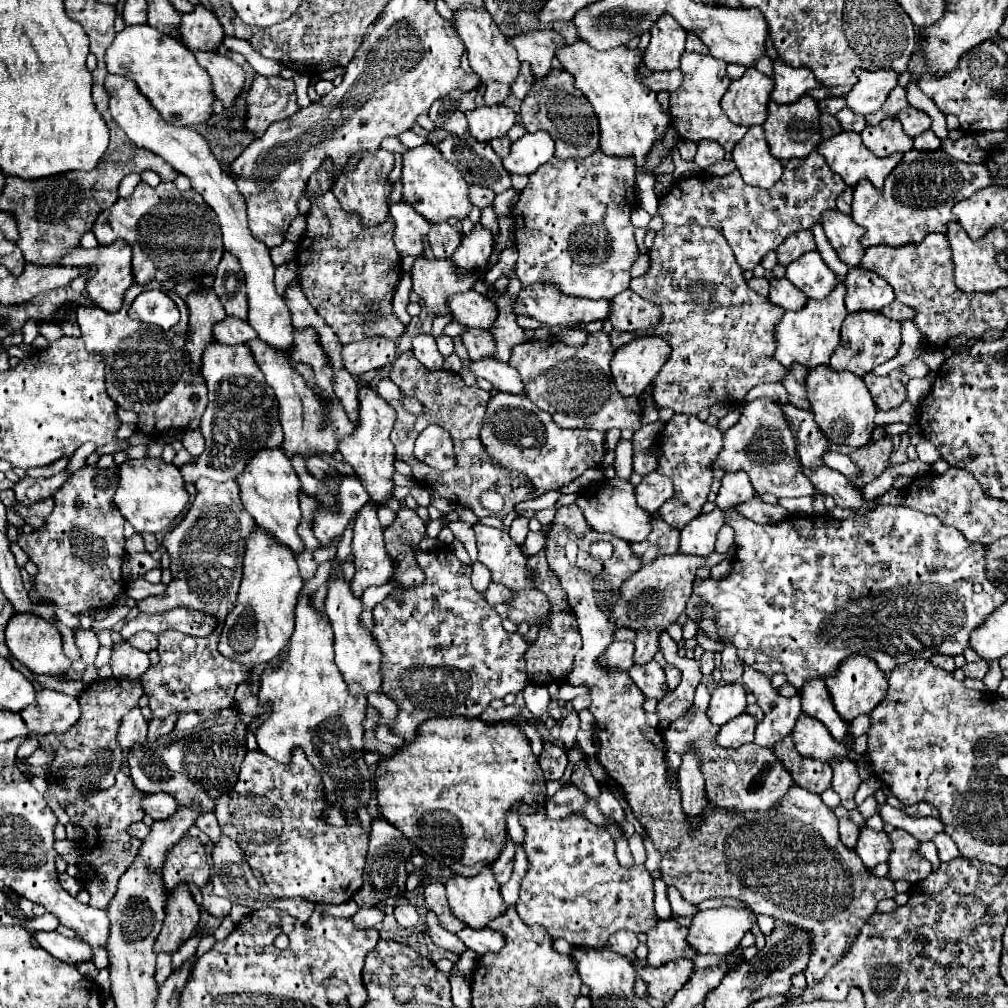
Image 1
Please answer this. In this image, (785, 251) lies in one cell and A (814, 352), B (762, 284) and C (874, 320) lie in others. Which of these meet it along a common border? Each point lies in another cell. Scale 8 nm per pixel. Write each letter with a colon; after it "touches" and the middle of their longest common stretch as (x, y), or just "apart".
A: touches (814, 238)
B: apart
C: apart

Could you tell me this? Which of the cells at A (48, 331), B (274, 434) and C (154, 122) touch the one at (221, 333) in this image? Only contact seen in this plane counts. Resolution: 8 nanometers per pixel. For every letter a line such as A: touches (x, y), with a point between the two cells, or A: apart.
A: apart
B: touches (229, 343)
C: touches (252, 327)

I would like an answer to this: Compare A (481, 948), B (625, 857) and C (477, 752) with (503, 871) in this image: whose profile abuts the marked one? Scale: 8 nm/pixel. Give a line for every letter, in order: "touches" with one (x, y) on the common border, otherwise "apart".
A: apart
B: apart
C: touches (500, 851)

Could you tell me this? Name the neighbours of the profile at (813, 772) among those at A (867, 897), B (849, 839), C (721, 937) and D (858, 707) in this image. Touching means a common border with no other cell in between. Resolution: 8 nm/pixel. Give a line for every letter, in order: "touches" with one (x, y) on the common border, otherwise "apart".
A: touches (806, 789)
B: apart
C: apart
D: apart

